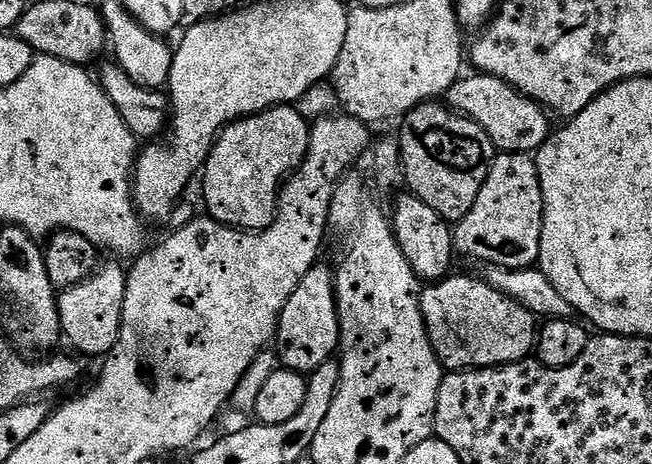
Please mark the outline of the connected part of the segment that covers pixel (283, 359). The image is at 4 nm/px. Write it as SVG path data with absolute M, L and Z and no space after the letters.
M317 262L298 282L298 290L290 294L276 322L274 348L280 351L279 363L291 372L311 374L337 355L340 346L340 323L336 313L336 282L334 272L324 262Z

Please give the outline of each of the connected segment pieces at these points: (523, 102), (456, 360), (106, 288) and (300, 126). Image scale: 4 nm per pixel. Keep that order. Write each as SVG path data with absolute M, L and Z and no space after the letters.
M483 74L465 75L447 92L446 100L455 111L469 116L492 139L492 144L500 152L535 153L544 145L550 135L548 128L549 113L540 104L534 103L529 96L523 96L505 80Z
M449 274L442 280L429 283L420 294L420 309L436 357L448 370L470 368L501 368L504 364L517 364L533 355L538 335L538 320L517 300L494 290L482 278Z
M106 264L97 267L96 271L87 276L81 284L63 289L58 296L60 330L63 339L69 340L81 357L107 357L112 349L117 347L120 338L120 323L128 277L123 267L120 269L116 264Z
M295 106L268 108L226 125L213 142L202 169L207 215L220 224L250 232L269 228L276 217L284 181L299 168L308 152L309 131L309 121L298 114Z

